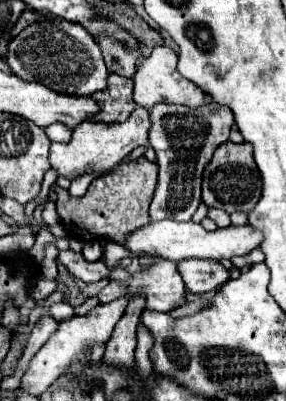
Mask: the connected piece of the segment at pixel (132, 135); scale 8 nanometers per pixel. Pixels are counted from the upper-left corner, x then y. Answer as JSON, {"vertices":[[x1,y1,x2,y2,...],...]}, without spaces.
{"vertices":[[135,107,131,117,119,125,103,125,103,123,81,123,73,129,73,137,69,143,51,143,49,163,61,177,75,179,85,173,105,173,111,171,117,163,121,163,135,147,147,145,149,131,149,113,143,107]]}

